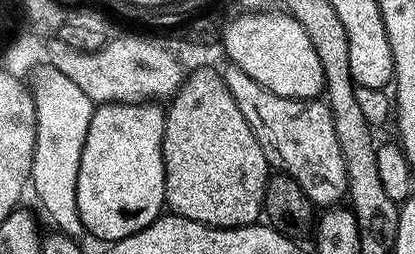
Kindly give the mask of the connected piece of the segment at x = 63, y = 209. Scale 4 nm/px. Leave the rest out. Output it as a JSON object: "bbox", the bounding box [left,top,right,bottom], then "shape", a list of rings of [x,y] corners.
{"bbox":[30,65,96,237],"shape":[[[42,65],[35,70],[34,75],[38,77],[36,85],[32,87],[36,137],[30,183],[41,205],[48,210],[49,217],[60,226],[57,228],[69,237],[76,237],[82,231],[76,200],[78,165],[96,107],[88,95],[58,69]]]}

